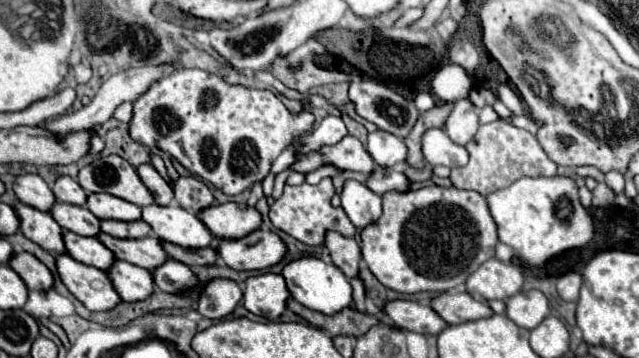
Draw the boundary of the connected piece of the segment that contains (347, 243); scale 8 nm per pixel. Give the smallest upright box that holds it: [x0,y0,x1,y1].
[324,231,366,313]

